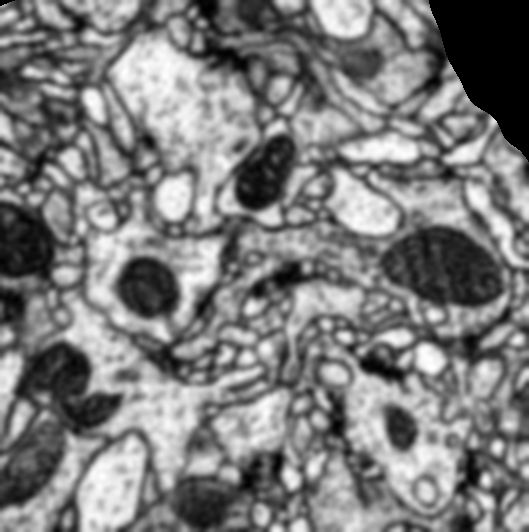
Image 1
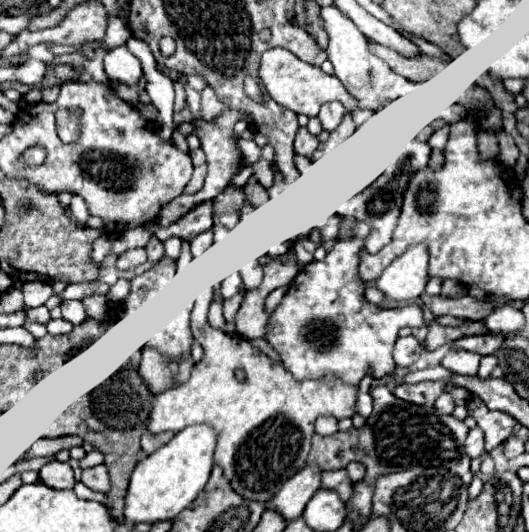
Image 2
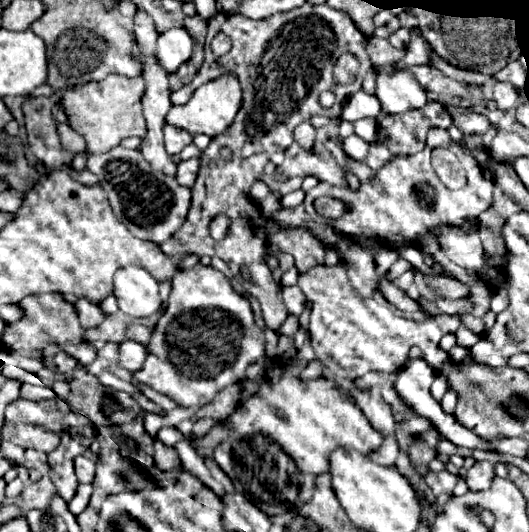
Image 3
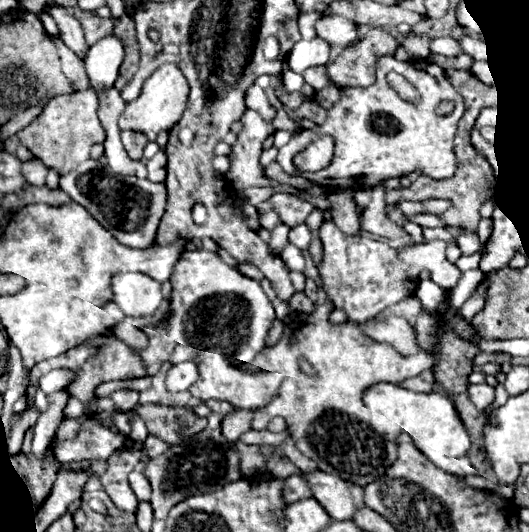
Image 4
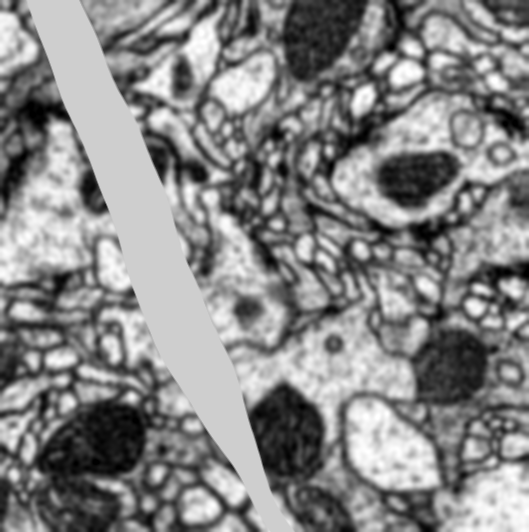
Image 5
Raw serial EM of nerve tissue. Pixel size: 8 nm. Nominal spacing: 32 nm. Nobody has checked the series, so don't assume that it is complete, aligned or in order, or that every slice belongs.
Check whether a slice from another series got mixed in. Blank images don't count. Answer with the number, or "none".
none

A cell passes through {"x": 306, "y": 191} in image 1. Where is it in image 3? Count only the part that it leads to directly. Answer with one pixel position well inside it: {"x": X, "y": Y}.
{"x": 176, "y": 140}

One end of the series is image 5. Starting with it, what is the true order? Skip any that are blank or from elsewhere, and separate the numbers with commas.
5, 2, 1, 4, 3

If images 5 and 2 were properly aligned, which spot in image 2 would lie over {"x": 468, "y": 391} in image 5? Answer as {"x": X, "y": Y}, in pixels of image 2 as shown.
{"x": 104, "y": 421}

